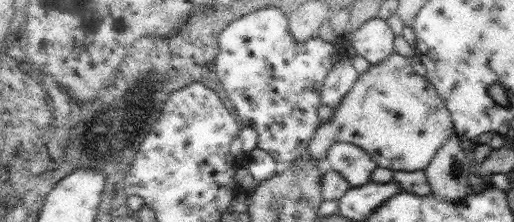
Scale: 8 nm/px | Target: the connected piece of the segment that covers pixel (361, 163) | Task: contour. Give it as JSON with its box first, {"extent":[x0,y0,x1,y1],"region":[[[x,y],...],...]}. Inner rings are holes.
{"extent":[326,141,379,187],"region":[[[346,141],[332,143],[326,157],[330,166],[354,187],[370,182],[372,171],[379,166],[366,150]]]}

